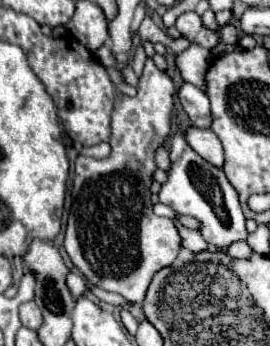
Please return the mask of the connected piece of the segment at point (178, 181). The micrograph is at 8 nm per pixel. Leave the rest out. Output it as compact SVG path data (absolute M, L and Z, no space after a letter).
M174 135L170 141L170 169L166 171L168 179L162 183L158 199L172 207L178 215L196 217L200 221L200 235L206 243L214 245L216 249L226 249L236 241L244 241L248 231L244 227L244 213L238 201L236 189L226 179L224 171L212 163L206 163L192 147L184 141L184 135Z

